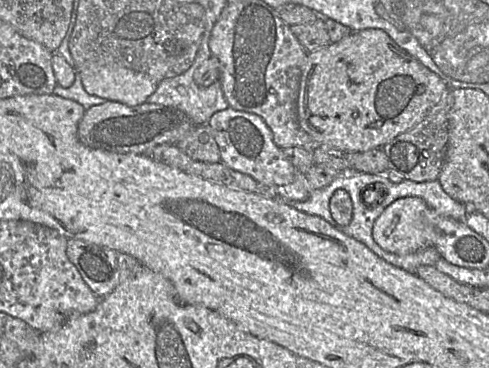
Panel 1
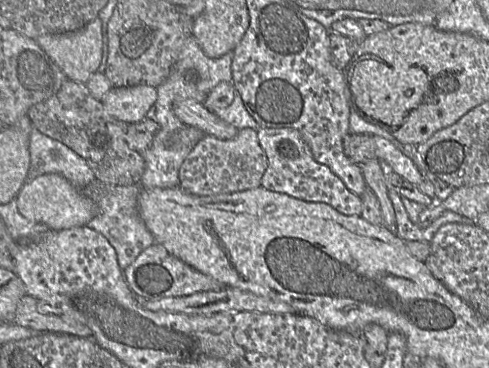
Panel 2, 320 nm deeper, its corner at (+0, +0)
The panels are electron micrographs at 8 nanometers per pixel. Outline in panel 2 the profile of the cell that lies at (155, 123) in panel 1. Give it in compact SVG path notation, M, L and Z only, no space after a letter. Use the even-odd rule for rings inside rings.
M66 79L53 96L31 106L27 115L34 128L82 157L98 183L114 187L139 182L145 170L145 160L125 140L128 124L109 115L101 101L92 97L84 83Z

